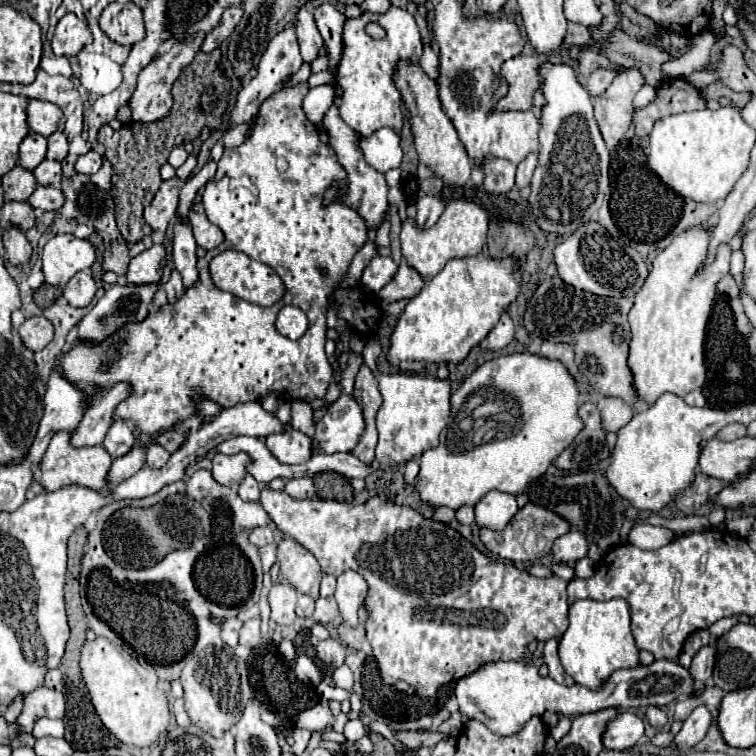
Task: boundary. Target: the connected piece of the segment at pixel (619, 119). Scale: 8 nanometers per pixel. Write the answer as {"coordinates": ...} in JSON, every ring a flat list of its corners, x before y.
{"coordinates":[[632,68,618,74,608,90,594,100,594,116,608,148,616,148,622,136,628,132,634,116,632,100,642,84,644,78,640,70]]}

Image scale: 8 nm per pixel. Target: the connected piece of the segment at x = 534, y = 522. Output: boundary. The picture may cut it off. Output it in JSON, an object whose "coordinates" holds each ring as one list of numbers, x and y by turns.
{"coordinates":[[528,502,524,508,520,508,516,512,516,516,510,520,510,524,506,524,504,530,490,530,490,528,480,528,480,540,482,544,496,554,500,560,510,560,510,562,540,562,546,554,550,554,552,544,558,536,564,536,566,532,570,532,570,524,566,524,566,520,562,520,562,516,550,512,548,508,536,506,532,502]]}

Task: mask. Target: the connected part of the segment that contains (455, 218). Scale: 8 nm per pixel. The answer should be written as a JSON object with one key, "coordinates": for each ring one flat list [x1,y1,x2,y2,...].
{"coordinates":[[450,200,440,220,432,228,418,228,414,218,406,218,402,224,400,240,402,240,402,256,406,262,420,272,424,280,432,280,450,258,476,256,482,252,488,232,488,216,486,212,468,200]]}

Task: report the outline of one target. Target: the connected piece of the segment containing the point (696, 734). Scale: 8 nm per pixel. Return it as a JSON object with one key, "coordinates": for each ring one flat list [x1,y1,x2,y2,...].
{"coordinates":[[698,706,686,720,684,720,684,726,682,730,674,736,674,748,680,748,680,750,688,750,692,746,696,746,708,732,712,724,712,716,710,716,710,710,706,706]]}

